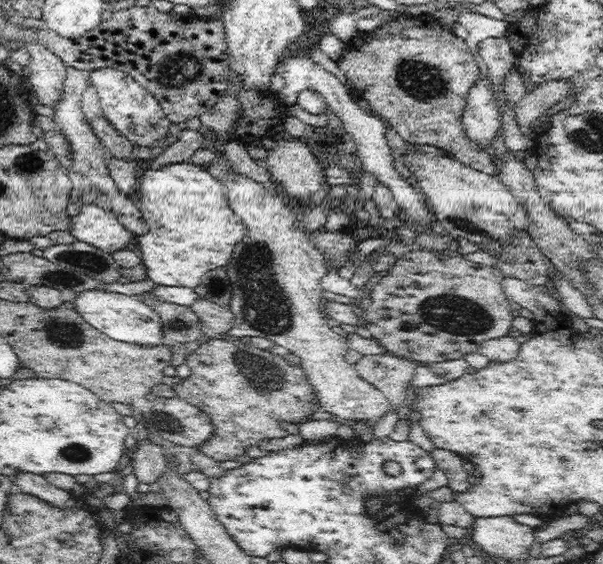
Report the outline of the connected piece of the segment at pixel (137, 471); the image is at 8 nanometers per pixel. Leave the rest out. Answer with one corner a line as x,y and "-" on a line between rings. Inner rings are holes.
143,434
138,441
136,452
132,454
133,474
142,484
151,486
163,475
167,465
165,450
147,440

